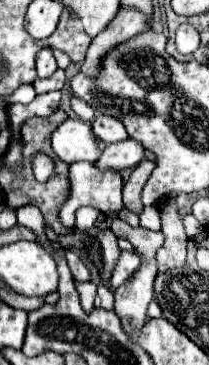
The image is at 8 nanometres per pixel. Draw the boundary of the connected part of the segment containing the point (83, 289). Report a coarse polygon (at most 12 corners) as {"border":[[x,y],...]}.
{"border":[[77,282],[81,306],[93,310],[97,286],[93,282]]}

